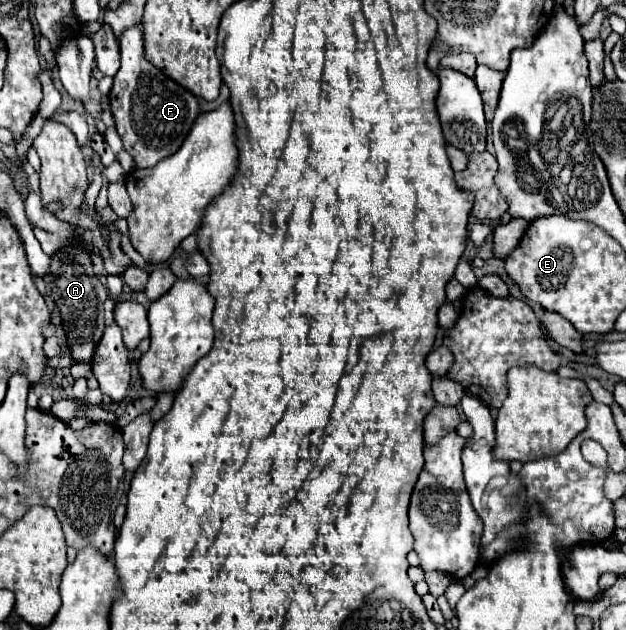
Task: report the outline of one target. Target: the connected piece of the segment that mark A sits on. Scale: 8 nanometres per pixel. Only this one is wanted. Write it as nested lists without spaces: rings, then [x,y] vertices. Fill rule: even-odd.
[[[65,249],[63,253],[57,253],[57,257],[51,259],[51,269],[55,269],[55,287],[51,287],[51,295],[61,311],[63,325],[67,331],[69,347],[73,351],[75,361],[89,363],[95,345],[99,343],[103,335],[103,303],[107,299],[105,285],[95,277],[93,265],[81,249]]]

